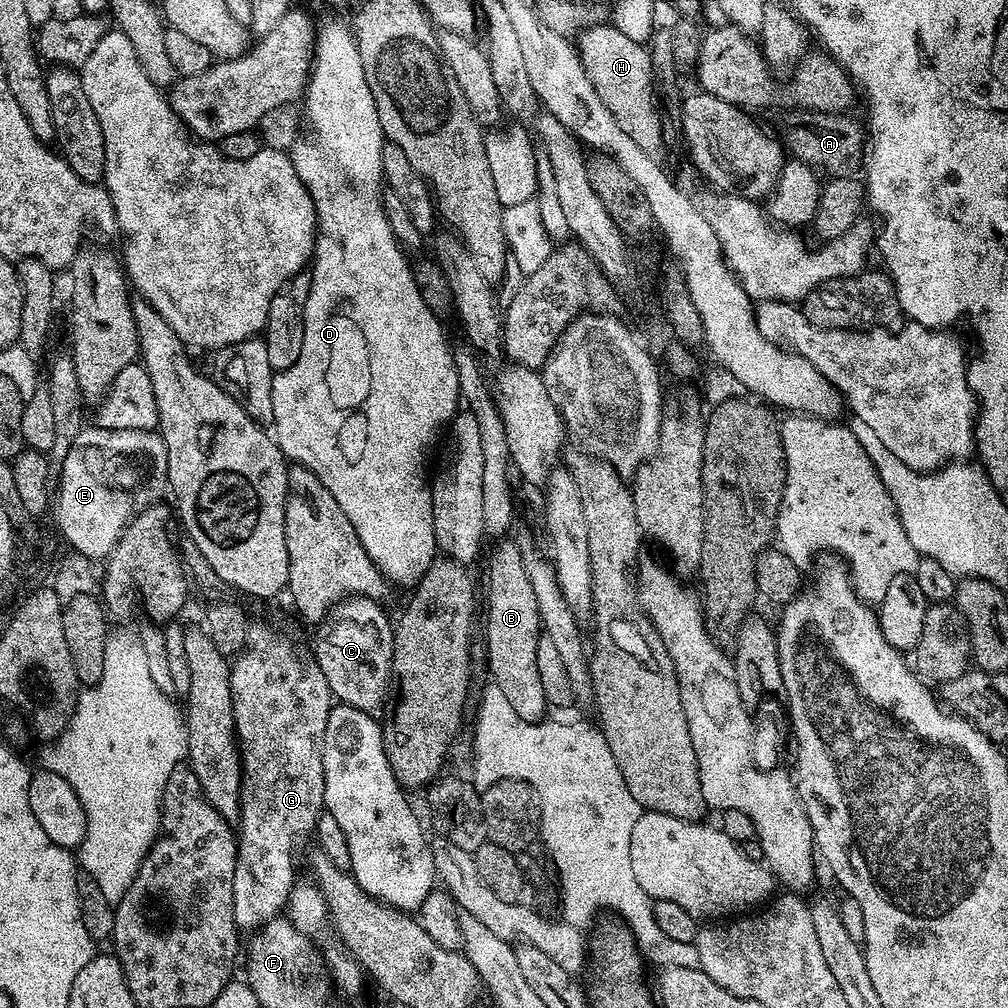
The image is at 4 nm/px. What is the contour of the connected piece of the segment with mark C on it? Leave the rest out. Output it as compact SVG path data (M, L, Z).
M345 598L335 604L327 616L319 621L316 632L316 652L314 659L316 665L322 670L326 682L330 686L333 697L339 703L349 704L370 717L377 715L380 707L383 709L384 691L390 688L390 669L392 667L392 653L394 651L394 628L375 609L377 608L366 598Z

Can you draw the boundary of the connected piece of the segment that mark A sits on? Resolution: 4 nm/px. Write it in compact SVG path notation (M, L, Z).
M792 110L782 122L785 151L797 161L811 166L829 179L863 177L863 152L866 147L866 130L848 117L848 114Z

